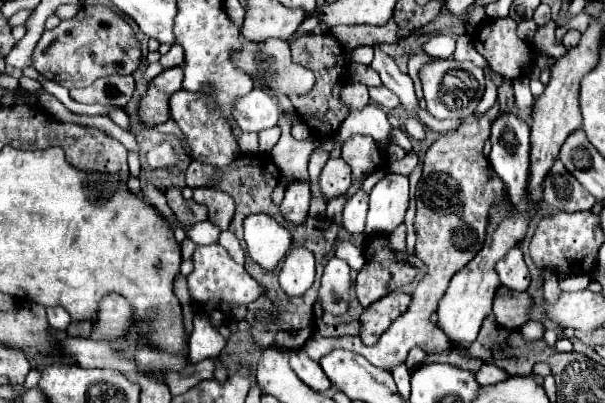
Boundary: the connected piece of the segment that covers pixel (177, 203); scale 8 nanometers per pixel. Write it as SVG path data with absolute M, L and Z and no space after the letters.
M169 188L169 190L165 192L165 196L167 196L169 206L173 208L175 216L179 218L179 222L181 222L183 226L193 226L193 224L203 222L203 220L207 218L205 206L197 206L197 202L193 202L193 200L183 200L181 190Z

